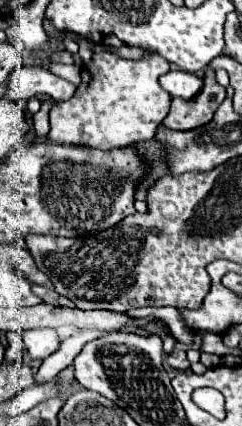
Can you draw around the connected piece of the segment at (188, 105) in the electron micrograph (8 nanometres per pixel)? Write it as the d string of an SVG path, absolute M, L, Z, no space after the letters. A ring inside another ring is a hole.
M206 68L200 94L196 94L196 98L192 98L190 102L174 98L172 108L162 124L168 130L194 130L198 126L204 126L212 120L224 96L226 92L216 82L214 70Z

